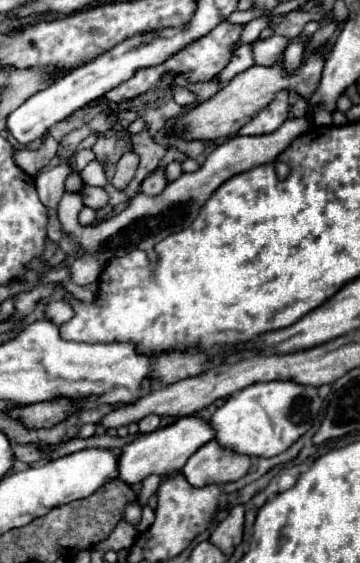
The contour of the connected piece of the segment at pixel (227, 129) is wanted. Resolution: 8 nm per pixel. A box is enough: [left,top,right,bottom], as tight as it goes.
[173,49,323,141]

